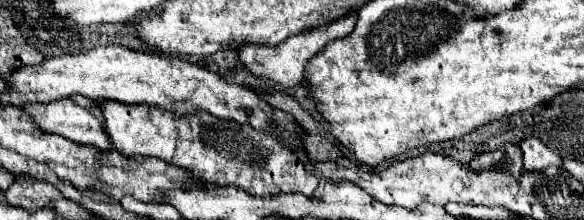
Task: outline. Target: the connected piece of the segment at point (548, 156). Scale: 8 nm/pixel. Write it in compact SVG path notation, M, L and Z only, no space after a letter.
M528 138L520 144L524 154L524 168L526 170L544 170L548 166L560 166L560 156L554 154L542 140Z

